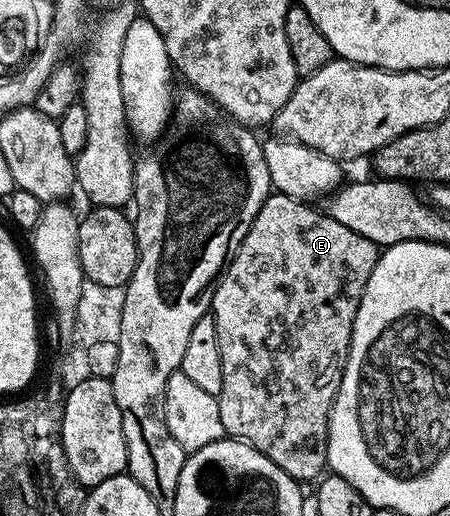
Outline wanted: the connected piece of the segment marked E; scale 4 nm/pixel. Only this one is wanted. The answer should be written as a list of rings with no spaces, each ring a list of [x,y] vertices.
[[[269,194],[266,202],[262,202],[246,238],[242,238],[235,245],[234,255],[217,279],[210,309],[214,326],[218,326],[218,350],[222,350],[222,390],[218,399],[225,433],[231,439],[243,440],[245,444],[254,446],[254,450],[266,454],[266,458],[270,458],[274,466],[286,470],[286,474],[290,474],[297,482],[312,479],[315,481],[325,471],[328,462],[326,446],[330,410],[340,389],[344,363],[348,361],[354,318],[358,314],[358,306],[362,302],[366,282],[370,282],[370,274],[374,274],[374,266],[381,253],[381,249],[374,242],[370,242],[370,238],[362,238],[362,234],[354,234],[354,230],[342,226],[342,222],[334,222],[334,218],[330,218],[327,211],[320,209],[319,212],[318,209],[311,208],[312,206],[311,203],[295,200],[292,196]]]

